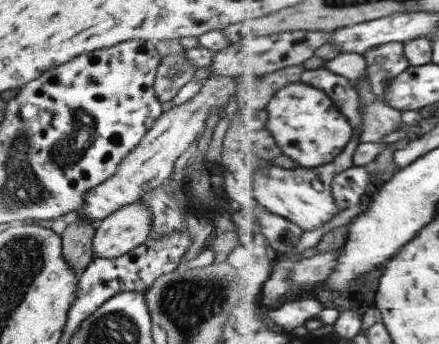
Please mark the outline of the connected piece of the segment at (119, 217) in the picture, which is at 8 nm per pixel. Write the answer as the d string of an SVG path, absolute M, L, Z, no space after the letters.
M142 200L123 205L95 224L92 251L98 258L124 255L147 240L152 224L151 209Z

